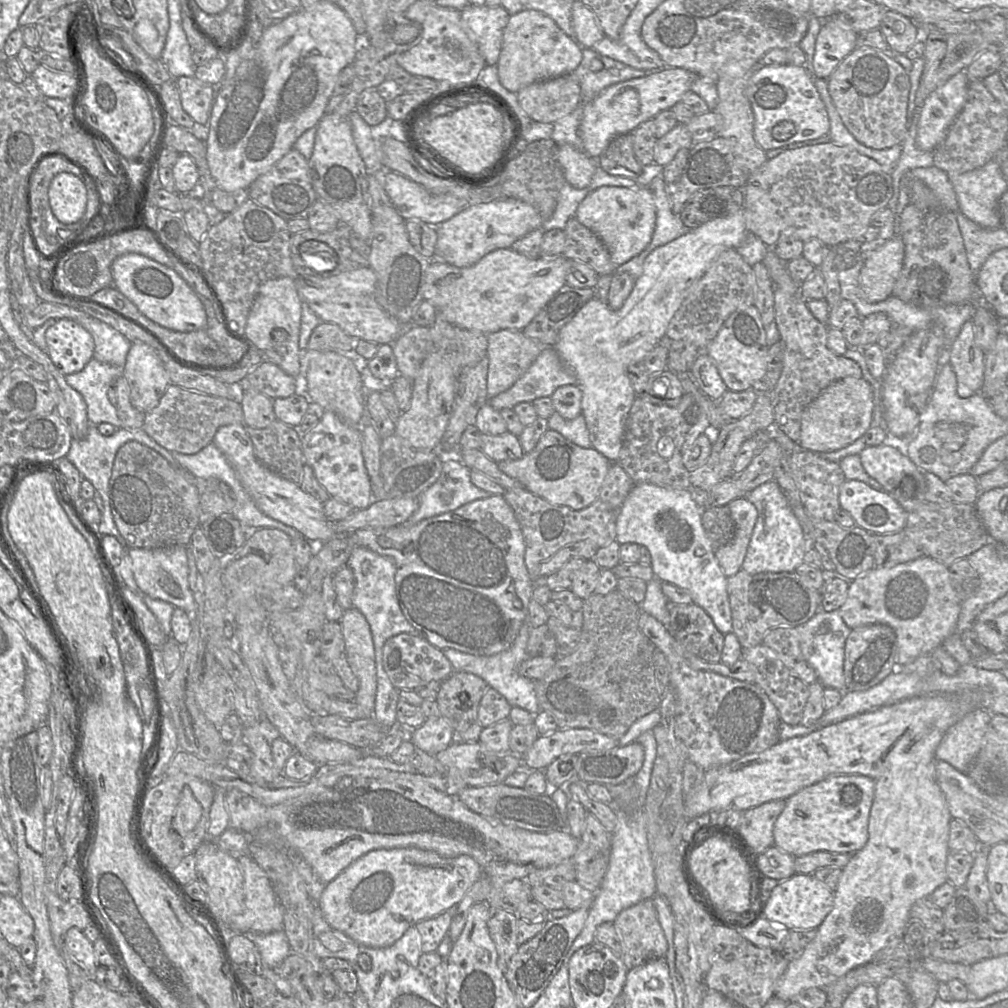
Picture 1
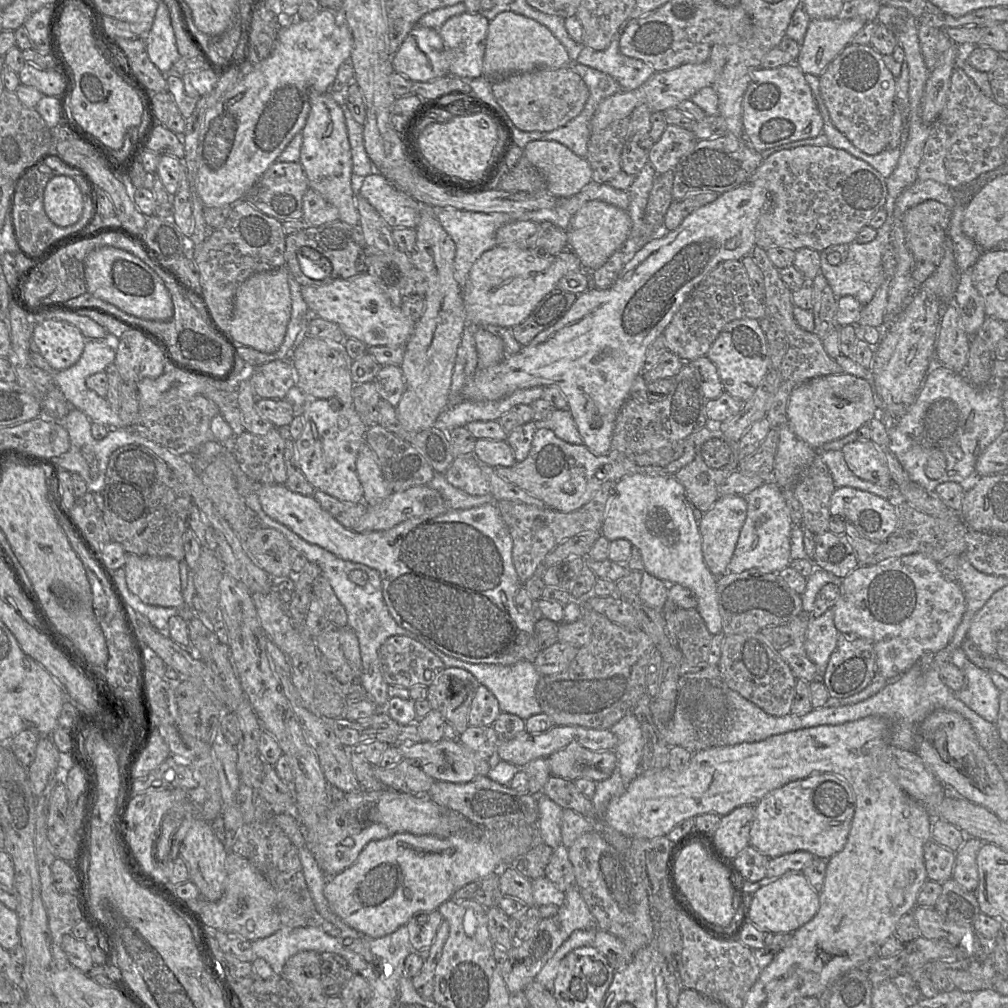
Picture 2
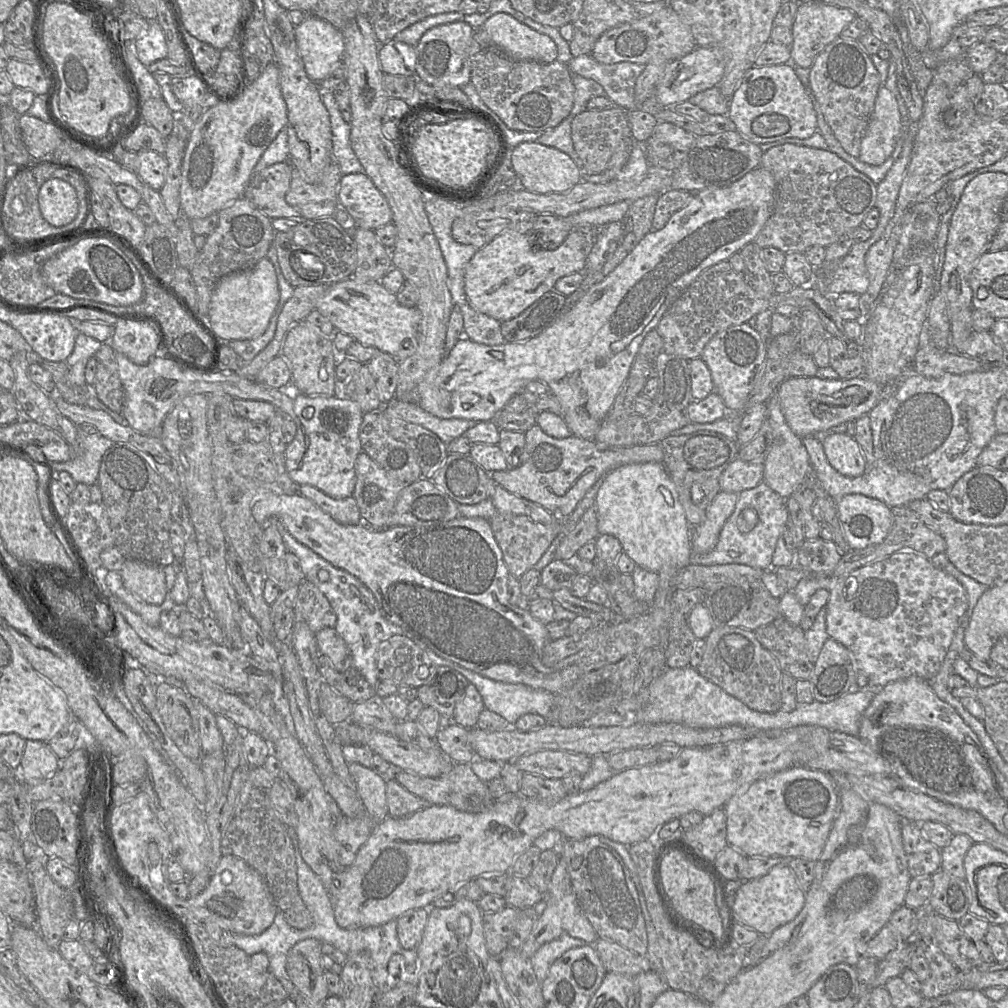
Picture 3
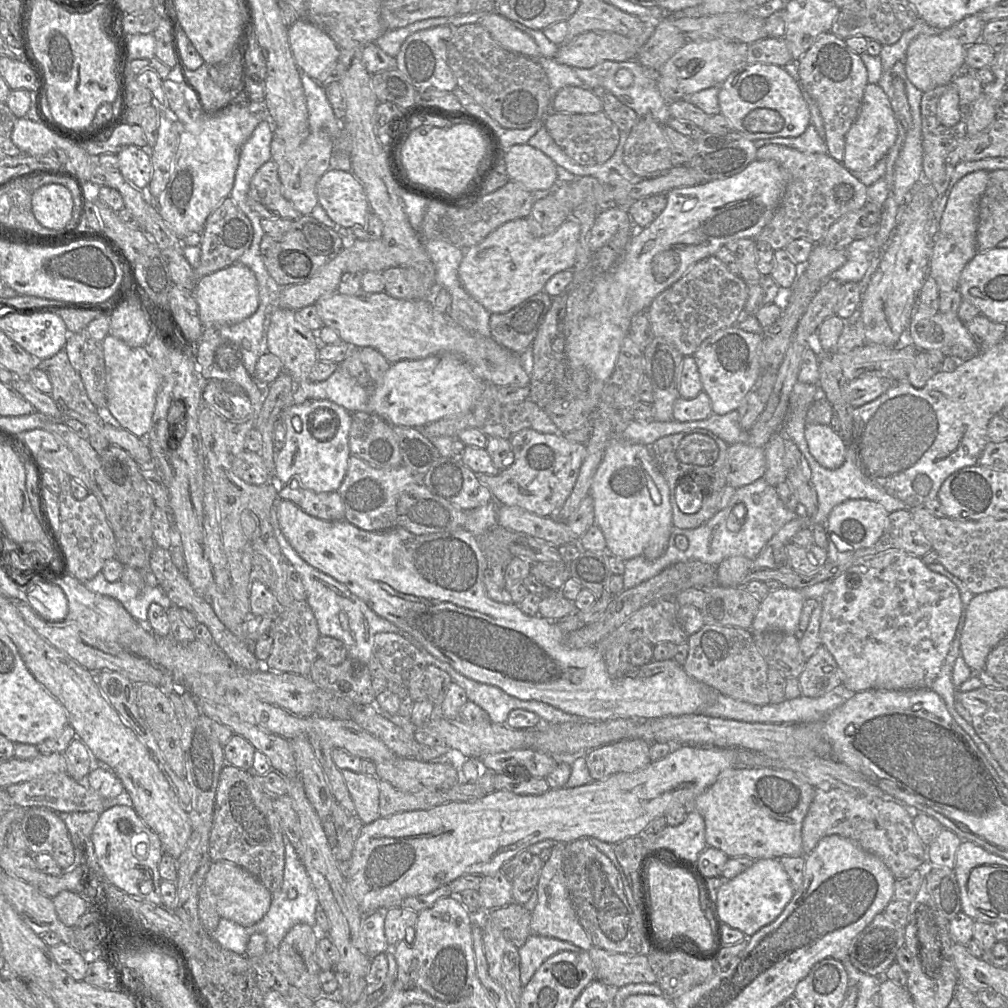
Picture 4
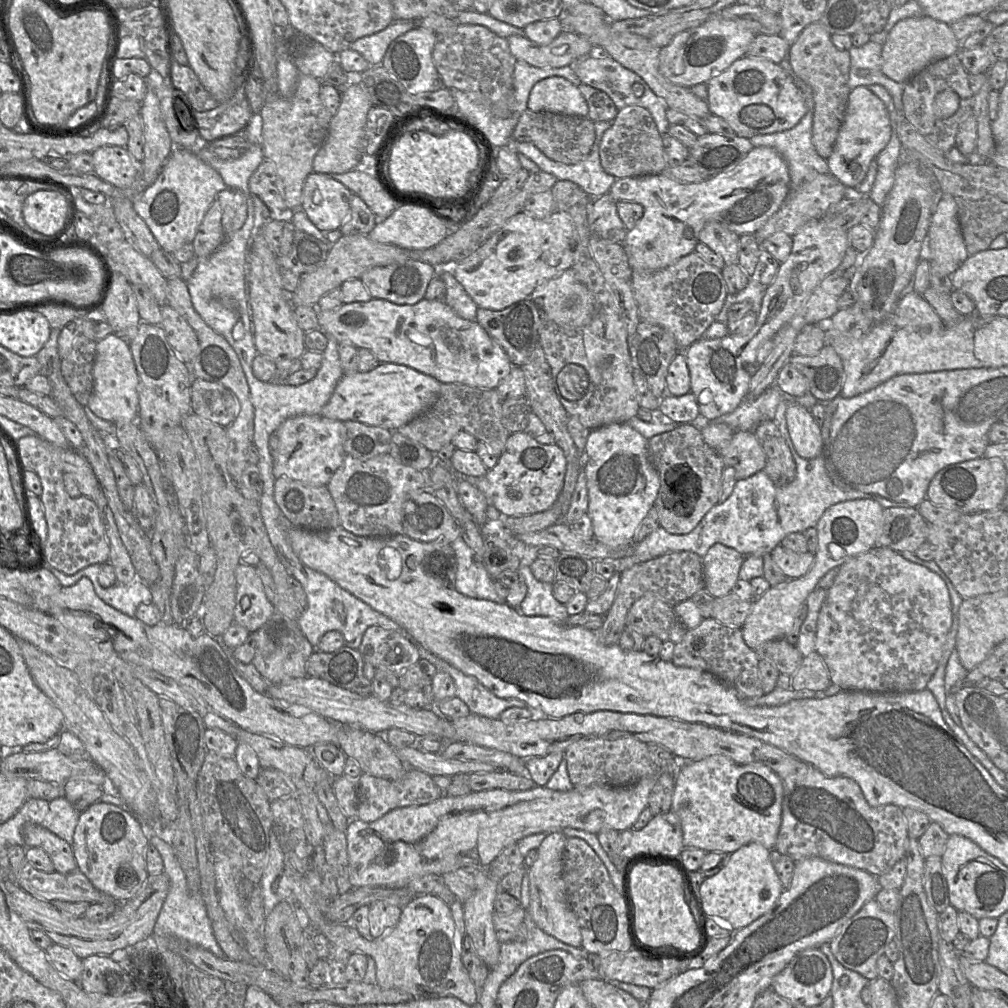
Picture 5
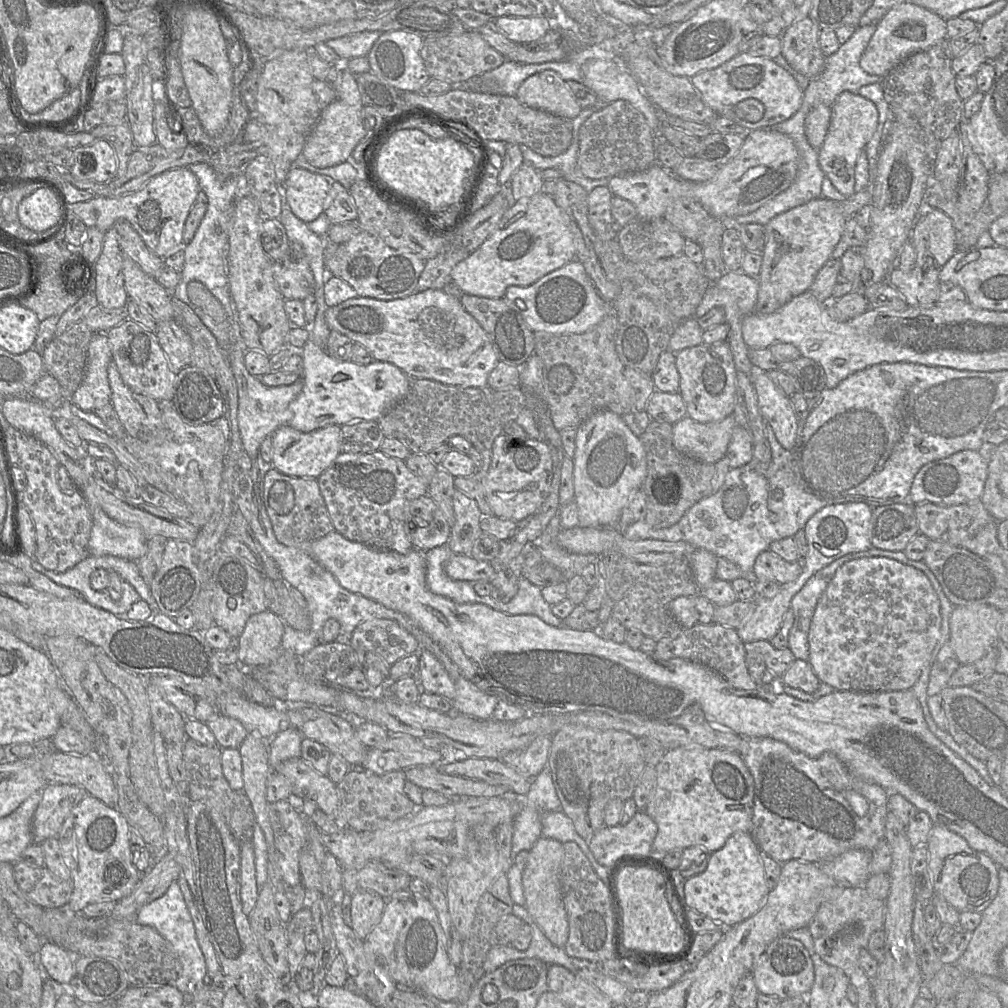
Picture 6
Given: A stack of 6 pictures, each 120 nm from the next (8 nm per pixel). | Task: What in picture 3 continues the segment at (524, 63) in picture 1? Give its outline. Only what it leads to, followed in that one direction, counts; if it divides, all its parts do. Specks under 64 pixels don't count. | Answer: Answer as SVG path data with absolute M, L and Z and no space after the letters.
M508 13L489 17L482 29L490 41L512 60L550 63L557 60L557 46L547 35L537 32Z

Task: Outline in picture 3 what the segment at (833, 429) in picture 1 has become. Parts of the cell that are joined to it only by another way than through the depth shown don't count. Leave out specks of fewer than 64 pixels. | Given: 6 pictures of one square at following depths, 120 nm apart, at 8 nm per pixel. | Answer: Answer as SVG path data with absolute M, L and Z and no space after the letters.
M802 376L784 380L777 393L785 420L792 431L803 438L868 415L884 396L885 388L864 376L847 380Z

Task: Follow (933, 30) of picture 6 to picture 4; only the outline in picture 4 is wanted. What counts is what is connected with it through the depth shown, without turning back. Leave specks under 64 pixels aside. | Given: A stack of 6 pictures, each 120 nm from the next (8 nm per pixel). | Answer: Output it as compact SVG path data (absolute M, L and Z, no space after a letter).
M919 35L908 45L903 61L907 80L922 92L946 85L965 63L966 48L952 36Z

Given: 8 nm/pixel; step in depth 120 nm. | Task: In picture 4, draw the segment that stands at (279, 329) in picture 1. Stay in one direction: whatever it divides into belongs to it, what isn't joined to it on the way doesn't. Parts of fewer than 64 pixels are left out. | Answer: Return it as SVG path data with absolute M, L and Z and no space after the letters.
M234 263L199 279L193 289L193 296L199 308L203 329L204 327L218 329L223 325L240 323L253 315L259 306L256 277L251 269L241 263Z

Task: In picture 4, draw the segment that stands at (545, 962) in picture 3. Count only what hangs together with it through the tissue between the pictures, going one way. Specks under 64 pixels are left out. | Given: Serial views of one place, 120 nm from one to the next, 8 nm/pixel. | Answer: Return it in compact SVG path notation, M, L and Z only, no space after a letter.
M530 934L524 945L518 948L522 985L525 986L531 980L549 957L562 951L580 952L582 950L566 941Z

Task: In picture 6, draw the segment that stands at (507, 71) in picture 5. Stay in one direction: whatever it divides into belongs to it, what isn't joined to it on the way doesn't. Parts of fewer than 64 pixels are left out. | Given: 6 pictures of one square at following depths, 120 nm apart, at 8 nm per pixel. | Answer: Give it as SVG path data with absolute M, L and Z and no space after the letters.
M477 30L440 38L423 39L421 57L431 78L460 84L472 77L489 72L506 61L504 55L491 47Z

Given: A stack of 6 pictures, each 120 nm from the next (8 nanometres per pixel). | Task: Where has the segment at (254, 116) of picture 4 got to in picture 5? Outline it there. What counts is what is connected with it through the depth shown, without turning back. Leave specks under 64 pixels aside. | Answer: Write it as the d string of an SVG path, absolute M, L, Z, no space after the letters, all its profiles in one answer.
M176 148L158 178L145 189L133 191L133 207L144 220L159 246L175 252L191 243L210 205L225 188L220 174L188 149Z

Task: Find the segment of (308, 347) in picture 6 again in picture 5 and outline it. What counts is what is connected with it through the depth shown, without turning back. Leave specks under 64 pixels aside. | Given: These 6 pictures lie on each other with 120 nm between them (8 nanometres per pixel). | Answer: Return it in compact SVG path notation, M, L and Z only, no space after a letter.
M380 363L369 372L344 374L320 415L332 420L359 421L391 431L428 410L438 399L443 383L413 368Z

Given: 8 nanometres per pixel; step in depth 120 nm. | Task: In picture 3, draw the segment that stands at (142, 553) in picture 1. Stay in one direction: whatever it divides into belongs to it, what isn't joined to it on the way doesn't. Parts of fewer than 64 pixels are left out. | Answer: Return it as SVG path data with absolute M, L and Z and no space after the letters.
M127 559L120 570L124 587L140 600L161 605L169 591L162 566Z

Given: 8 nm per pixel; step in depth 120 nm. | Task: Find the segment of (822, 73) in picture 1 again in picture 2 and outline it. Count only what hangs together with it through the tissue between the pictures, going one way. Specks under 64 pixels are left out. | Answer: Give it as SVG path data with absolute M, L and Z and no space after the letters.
M812 19L794 63L804 74L819 77L864 24L860 19Z

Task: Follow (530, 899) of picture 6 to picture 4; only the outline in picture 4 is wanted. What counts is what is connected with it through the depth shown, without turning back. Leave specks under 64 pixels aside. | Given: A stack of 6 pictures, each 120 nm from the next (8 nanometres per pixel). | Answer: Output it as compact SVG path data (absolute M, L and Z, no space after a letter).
M556 842L550 858L544 863L536 887L537 904L531 912L530 932L533 935L556 938L569 942L582 951L589 951L592 942L578 921L566 884L563 869L564 847L567 843Z

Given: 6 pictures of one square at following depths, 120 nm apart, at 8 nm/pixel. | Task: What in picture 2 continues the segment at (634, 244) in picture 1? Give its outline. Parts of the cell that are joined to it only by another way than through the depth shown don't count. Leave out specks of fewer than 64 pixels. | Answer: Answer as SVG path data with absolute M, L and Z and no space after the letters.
M601 200L586 202L572 217L568 231L568 247L580 259L582 268L594 271L620 249L628 239L632 220L627 210Z

